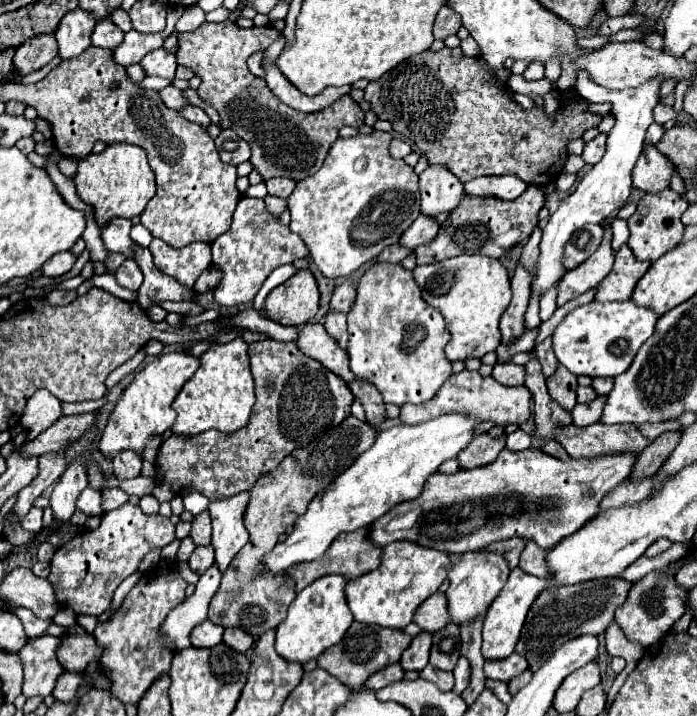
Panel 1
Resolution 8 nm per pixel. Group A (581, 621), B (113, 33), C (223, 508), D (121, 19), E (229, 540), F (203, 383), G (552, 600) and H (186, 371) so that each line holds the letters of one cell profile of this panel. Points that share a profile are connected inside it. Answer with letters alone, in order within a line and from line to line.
A G
B
C E
D
F
H

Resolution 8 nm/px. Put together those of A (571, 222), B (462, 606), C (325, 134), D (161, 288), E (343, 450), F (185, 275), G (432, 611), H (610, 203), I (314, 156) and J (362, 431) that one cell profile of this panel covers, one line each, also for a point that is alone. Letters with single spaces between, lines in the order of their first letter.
A H
B
C I
D
E J
F
G

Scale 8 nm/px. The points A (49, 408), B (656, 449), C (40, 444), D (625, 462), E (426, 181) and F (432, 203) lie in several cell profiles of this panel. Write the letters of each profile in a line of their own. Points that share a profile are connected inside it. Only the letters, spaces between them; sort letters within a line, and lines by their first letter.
A
B
C
D
E F

